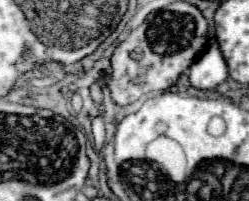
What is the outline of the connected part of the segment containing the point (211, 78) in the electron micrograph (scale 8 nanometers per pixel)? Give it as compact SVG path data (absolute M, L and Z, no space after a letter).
M209 40L205 52L191 64L191 86L201 90L217 88L221 82L227 80L227 76L227 64L223 60L223 54L219 52L217 40Z

